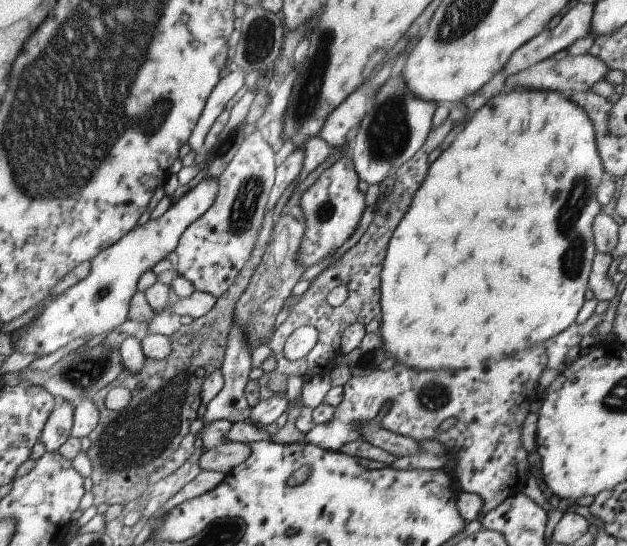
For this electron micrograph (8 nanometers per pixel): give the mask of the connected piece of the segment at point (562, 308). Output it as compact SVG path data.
M514 89L490 99L486 107L482 107L460 129L450 147L433 157L422 185L416 191L406 215L402 217L402 221L392 234L392 239L388 242L380 272L382 321L378 332L384 343L384 351L394 357L397 363L408 365L416 371L436 371L436 369L458 371L476 368L482 364L482 353L486 343L492 339L492 335L496 335L502 329L508 339L508 355L512 350L522 351L526 347L544 345L548 339L568 329L570 324L575 323L578 311L585 302L584 293L597 252L592 235L592 223L602 213L602 203L596 199L596 191L606 175L598 153L596 127L590 115L582 109L582 105L574 103L570 96L558 91Z

